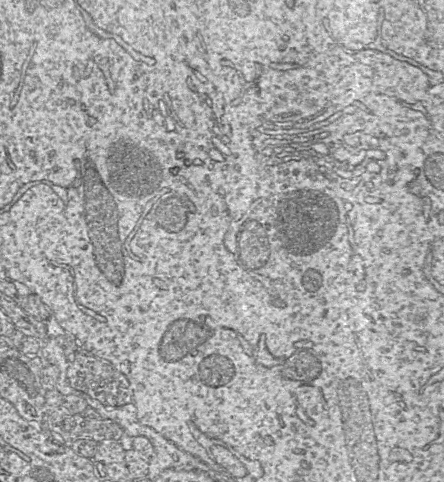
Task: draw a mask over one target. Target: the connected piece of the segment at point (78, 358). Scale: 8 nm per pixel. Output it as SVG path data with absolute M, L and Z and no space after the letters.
M74 338L68 345L68 381L108 407L120 407L133 402L127 377L112 364L84 349Z

